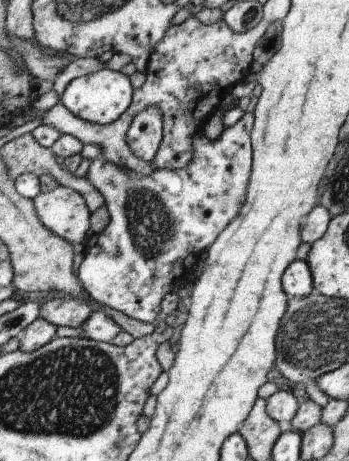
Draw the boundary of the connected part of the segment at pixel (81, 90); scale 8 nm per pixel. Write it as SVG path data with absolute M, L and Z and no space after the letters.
M101 68L101 70L70 80L59 98L59 103L72 115L78 116L84 121L106 125L125 112L125 109L131 104L131 99L132 89L129 77L124 75L121 70Z

